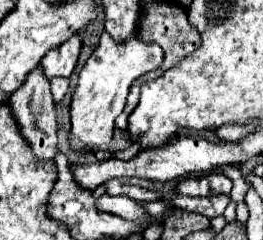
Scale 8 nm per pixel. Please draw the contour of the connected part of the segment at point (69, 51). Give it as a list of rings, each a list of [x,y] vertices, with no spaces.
[[[73,35],[71,39],[67,39],[63,45],[55,47],[55,51],[49,51],[43,57],[43,71],[45,75],[51,77],[69,77],[77,65],[79,53],[83,49],[81,43],[81,35]]]

